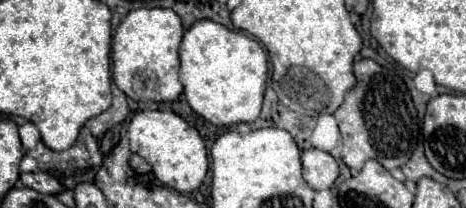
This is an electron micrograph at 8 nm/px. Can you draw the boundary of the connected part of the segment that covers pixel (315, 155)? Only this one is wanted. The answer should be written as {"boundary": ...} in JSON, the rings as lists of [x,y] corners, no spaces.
{"boundary":[[[317,148],[305,150],[301,154],[301,164],[303,164],[303,180],[313,190],[331,188],[339,176],[337,160],[329,152],[323,152]]]}

